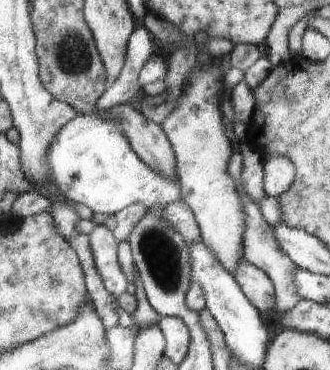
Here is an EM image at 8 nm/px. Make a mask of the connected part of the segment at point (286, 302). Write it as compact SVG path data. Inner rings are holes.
M236 152L231 161L231 171L233 176L237 178L241 190L241 196L245 198L245 216L249 218L247 232L245 232L245 261L263 268L269 276L273 278L275 284L275 301L277 301L277 310L286 313L299 306L299 302L303 300L303 296L299 294L297 282L295 282L295 272L301 270L301 266L283 250L283 246L277 240L277 232L272 224L263 216L262 208L249 198L249 194L245 192L243 186L243 170L245 170L245 157L242 153Z

